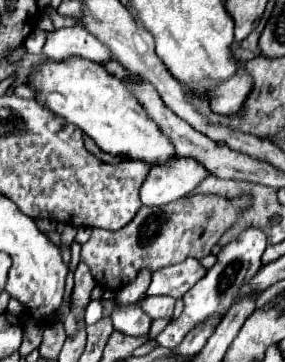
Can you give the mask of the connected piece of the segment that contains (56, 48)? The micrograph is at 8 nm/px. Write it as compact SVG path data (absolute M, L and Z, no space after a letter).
M82 26L60 28L56 32L50 32L42 52L54 62L62 62L62 58L72 56L80 56L98 64L106 64L112 60L110 50L106 50L106 46L102 46L102 42L90 36L88 30Z

